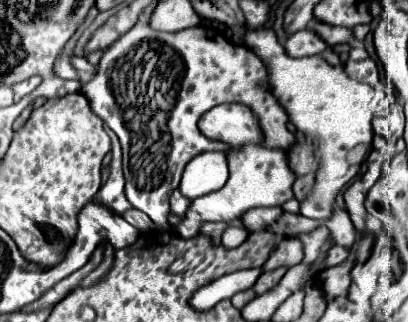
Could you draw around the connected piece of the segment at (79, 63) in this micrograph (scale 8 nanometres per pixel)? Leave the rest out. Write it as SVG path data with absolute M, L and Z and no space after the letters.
M72 56L70 58L70 64L80 72L80 74L90 74L92 76L92 72L96 72L96 66L90 66L88 62L86 62L86 58L82 58L82 56Z

